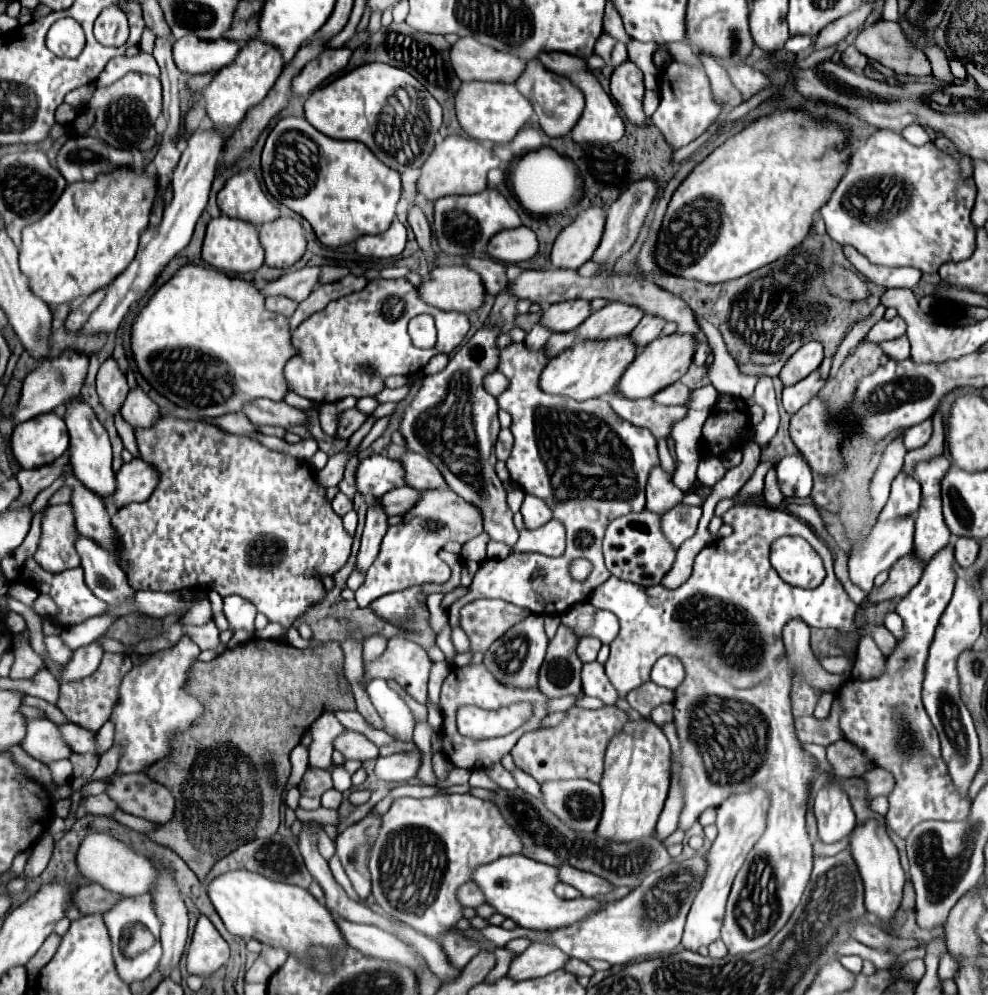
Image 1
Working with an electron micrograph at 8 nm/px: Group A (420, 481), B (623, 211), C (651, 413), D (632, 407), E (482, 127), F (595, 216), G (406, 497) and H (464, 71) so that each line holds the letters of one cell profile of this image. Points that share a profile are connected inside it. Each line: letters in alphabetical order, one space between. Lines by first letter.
A
B
C D
E
F
G
H

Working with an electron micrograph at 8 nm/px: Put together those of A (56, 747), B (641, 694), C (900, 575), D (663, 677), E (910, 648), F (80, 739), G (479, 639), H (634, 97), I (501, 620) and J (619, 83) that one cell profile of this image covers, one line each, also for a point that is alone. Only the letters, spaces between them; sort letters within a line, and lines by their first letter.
A
B
C
D
E
F
G I
H J

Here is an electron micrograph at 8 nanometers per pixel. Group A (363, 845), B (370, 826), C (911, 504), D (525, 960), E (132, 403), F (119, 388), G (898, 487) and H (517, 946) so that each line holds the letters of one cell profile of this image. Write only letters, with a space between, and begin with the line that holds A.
A B
C G
D
E
F
H

